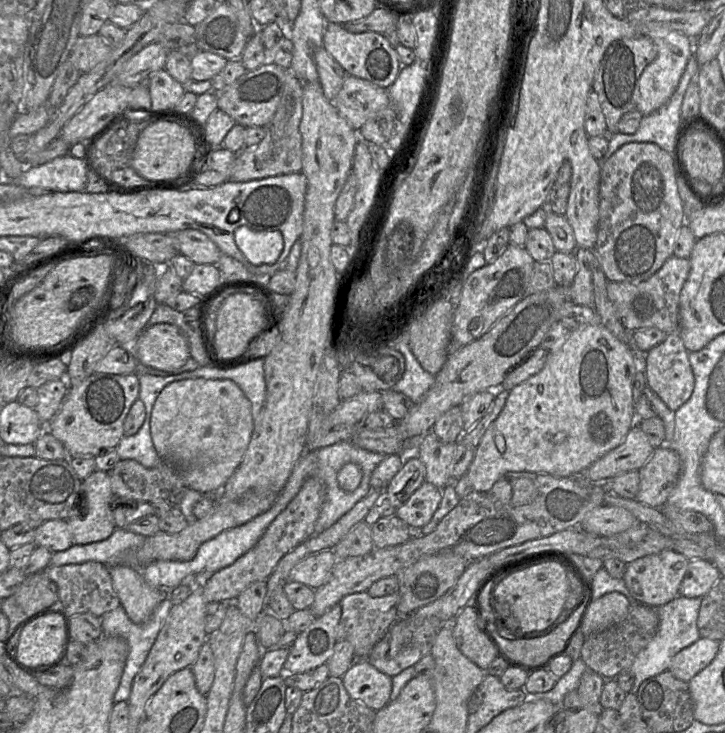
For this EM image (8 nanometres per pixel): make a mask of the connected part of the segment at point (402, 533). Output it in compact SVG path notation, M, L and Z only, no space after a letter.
M396 514L380 518L370 529L375 548L401 545L414 535L414 531Z

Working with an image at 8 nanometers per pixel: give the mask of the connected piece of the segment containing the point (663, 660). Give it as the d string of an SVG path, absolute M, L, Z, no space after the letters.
M679 595L668 604L652 607L659 618L659 629L654 638L637 654L629 668L634 678L630 693L636 695L643 681L667 671L672 658L700 638L697 620L702 598L686 598Z

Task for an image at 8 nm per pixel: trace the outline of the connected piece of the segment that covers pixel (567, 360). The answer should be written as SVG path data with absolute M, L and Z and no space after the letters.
M586 325L570 331L565 339L549 351L545 365L539 373L531 376L529 379L509 391L502 411L487 428L476 448L472 463L467 469L466 475L468 476L473 490L478 492L489 491L496 481L509 472L544 473L557 478L582 475L582 473L597 459L618 447L636 423L637 417L632 396L632 384L634 376L639 369L642 368L638 366L637 359L631 348L618 340L604 325Z

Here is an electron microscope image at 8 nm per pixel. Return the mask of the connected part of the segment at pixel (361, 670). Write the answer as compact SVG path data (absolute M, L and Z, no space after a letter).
M357 659L342 676L350 697L378 711L390 702L392 677L375 667L367 659Z

